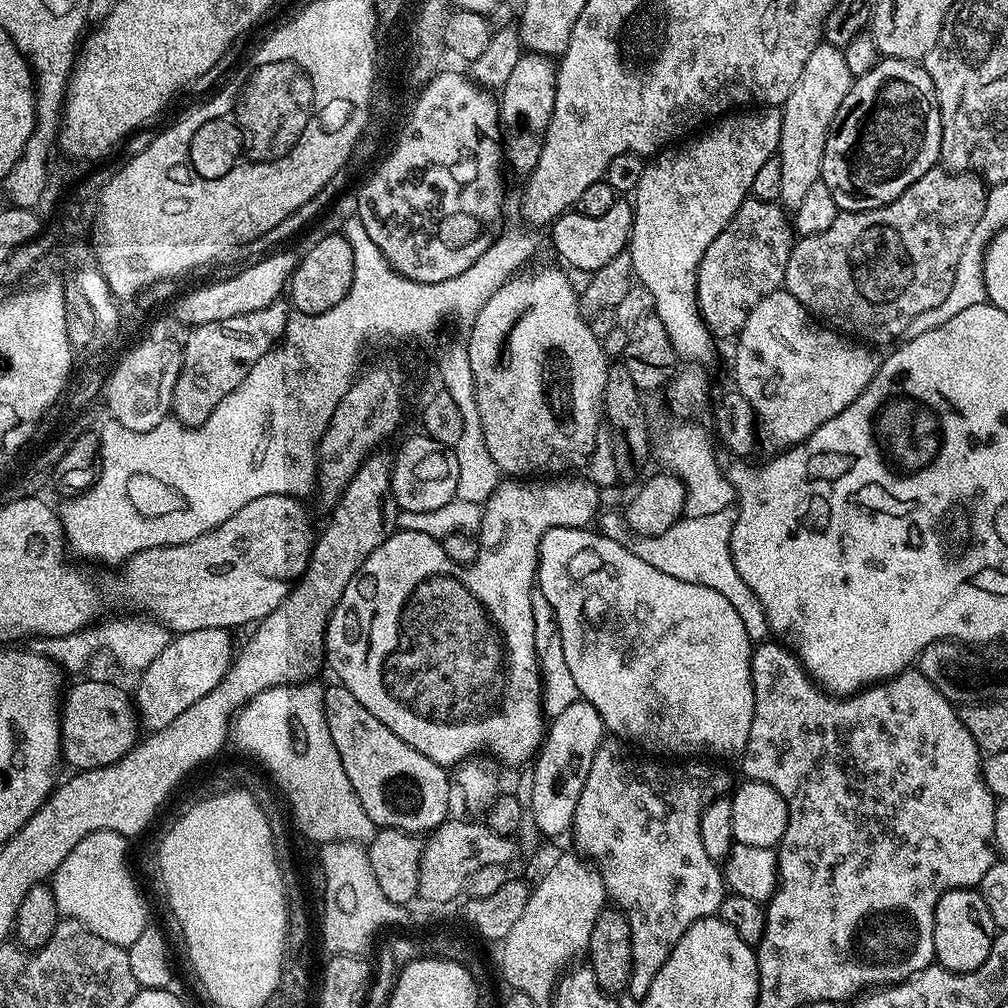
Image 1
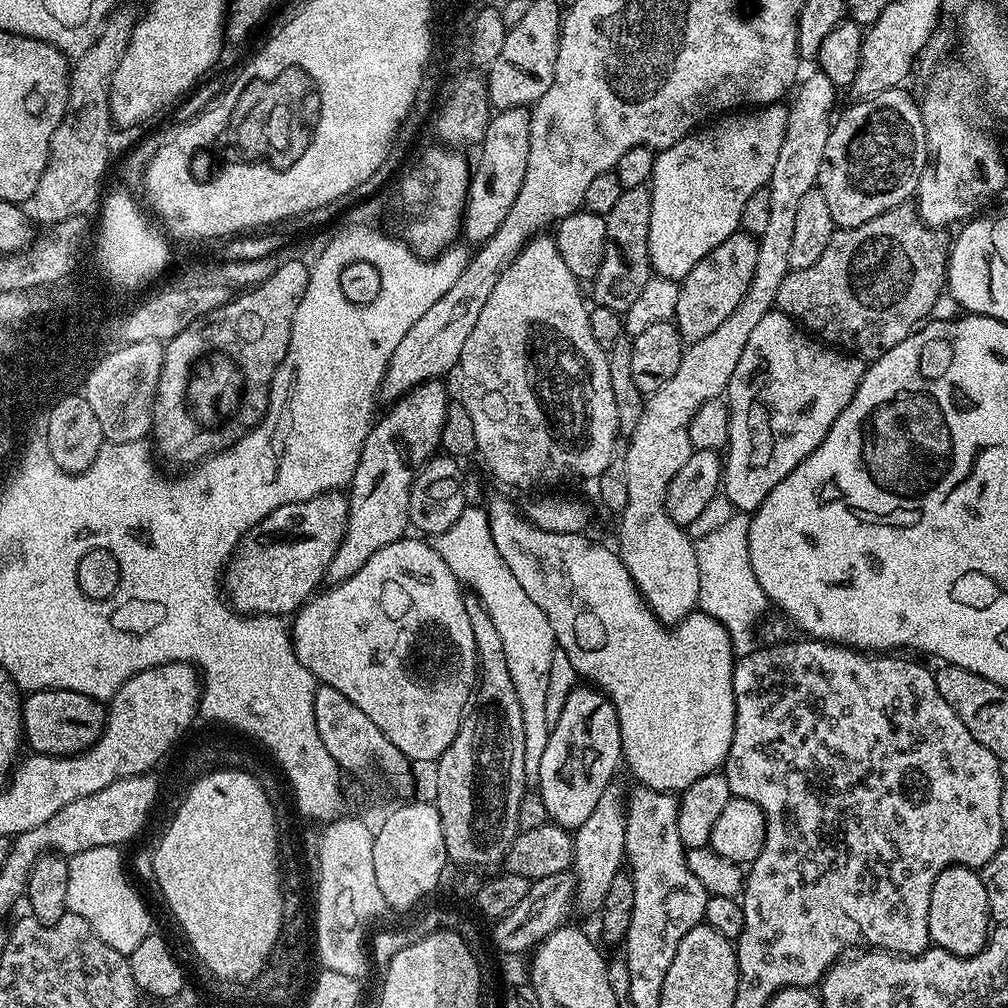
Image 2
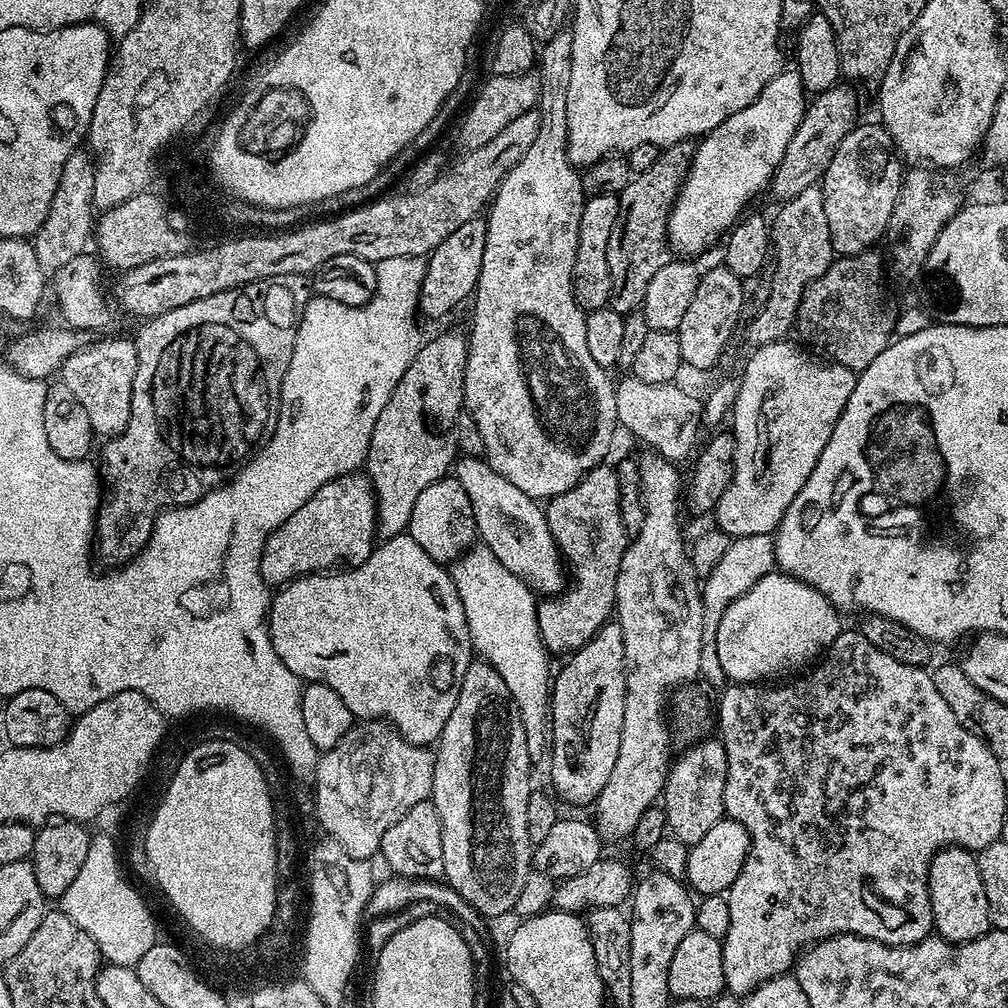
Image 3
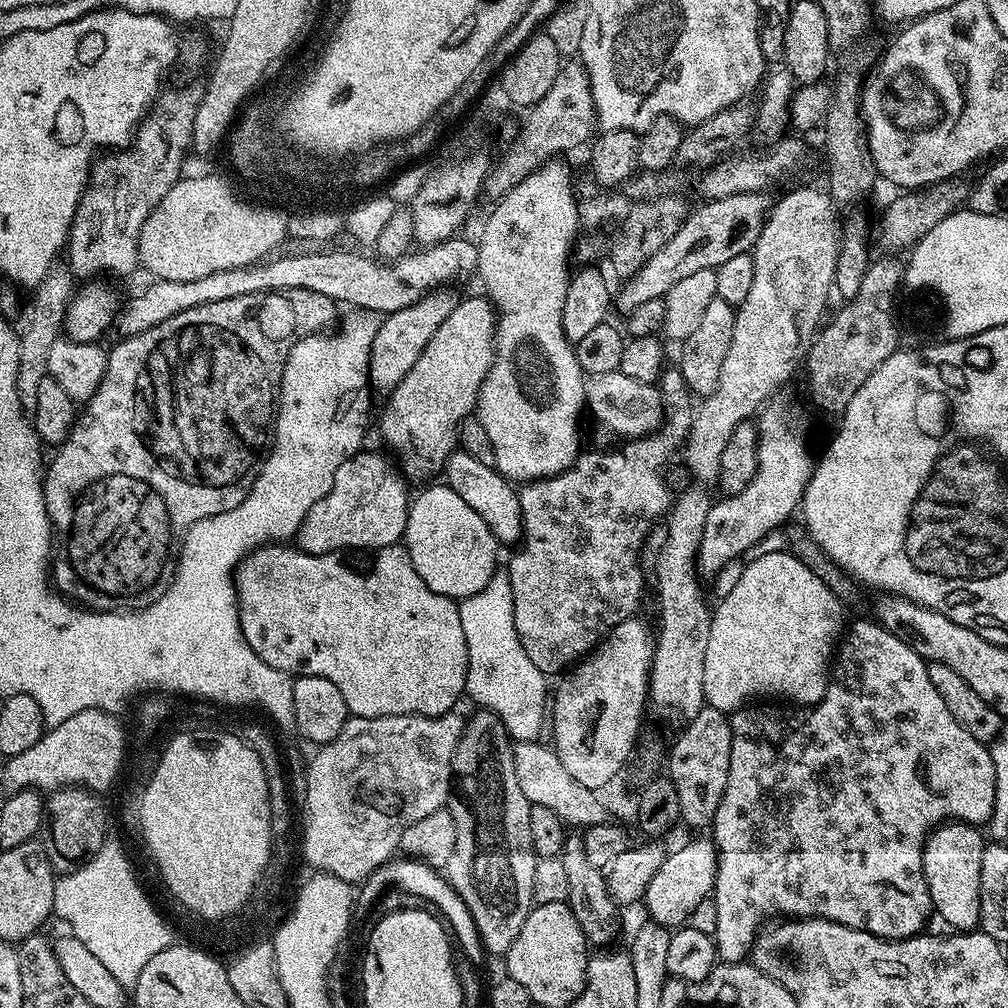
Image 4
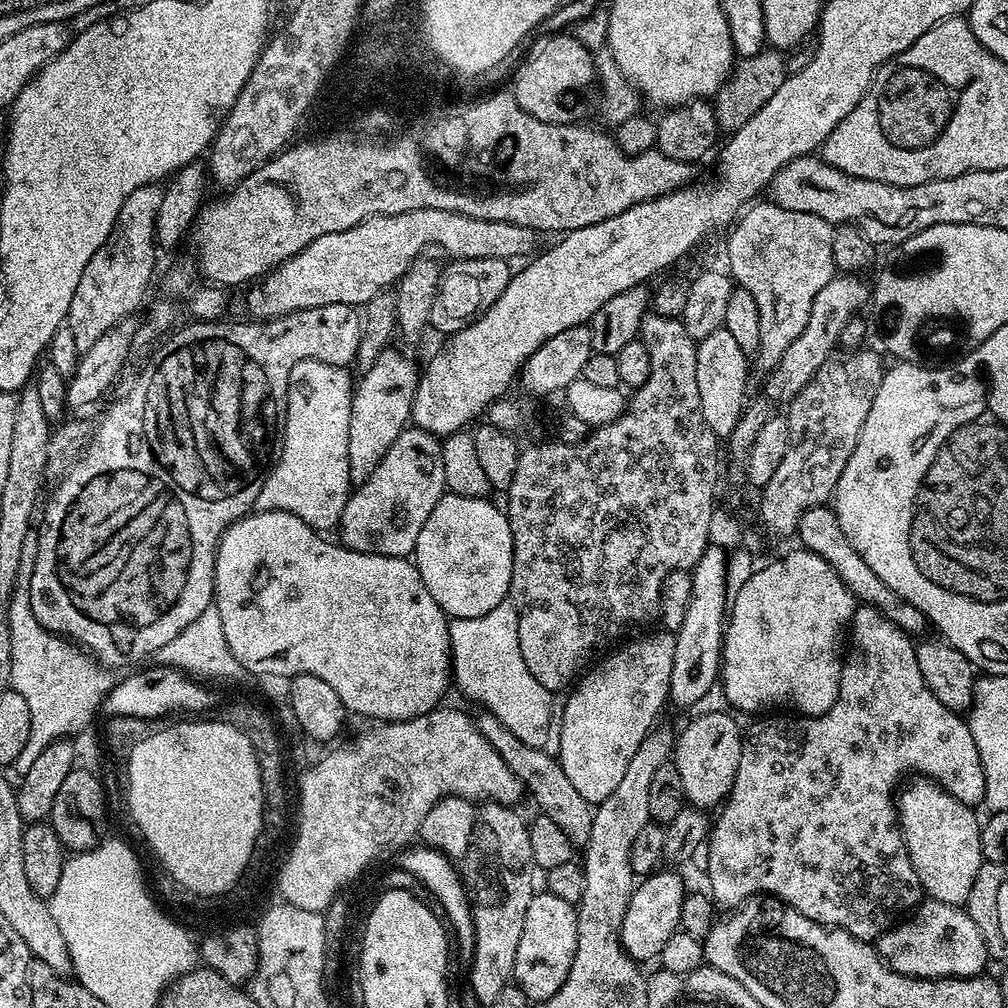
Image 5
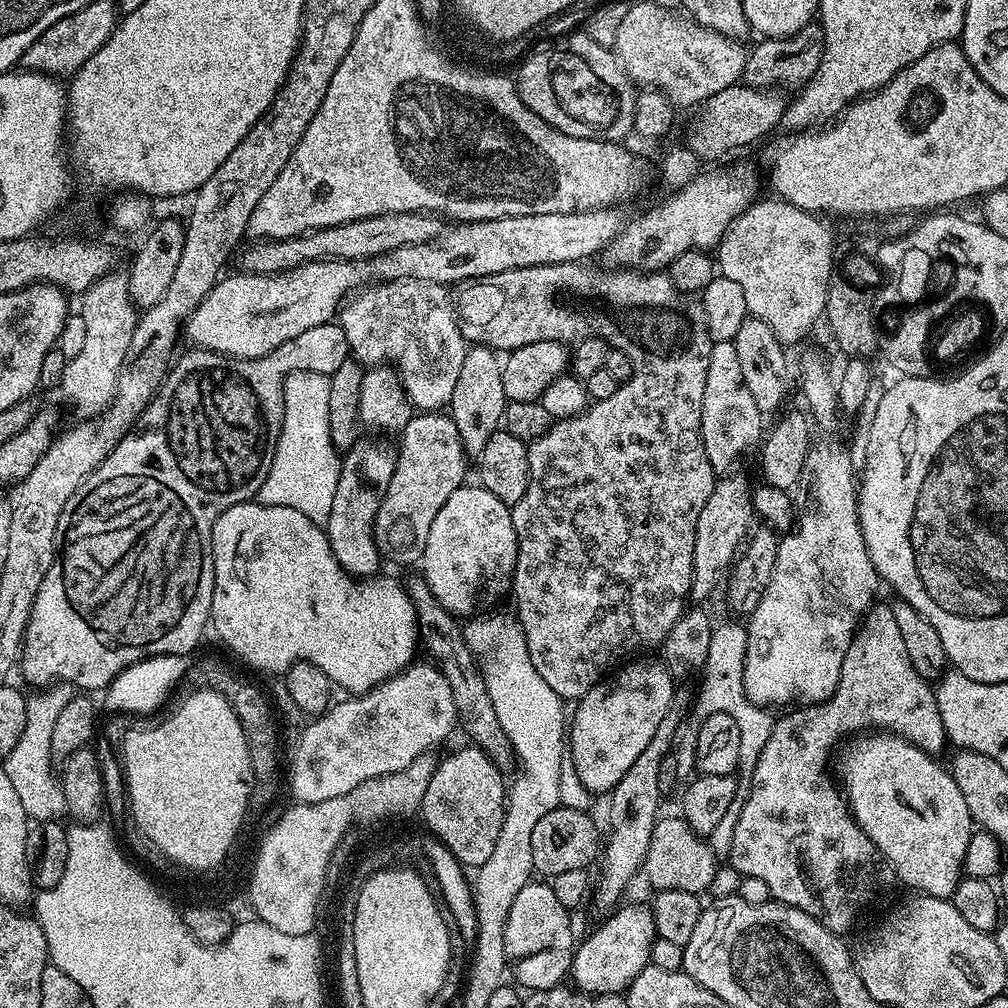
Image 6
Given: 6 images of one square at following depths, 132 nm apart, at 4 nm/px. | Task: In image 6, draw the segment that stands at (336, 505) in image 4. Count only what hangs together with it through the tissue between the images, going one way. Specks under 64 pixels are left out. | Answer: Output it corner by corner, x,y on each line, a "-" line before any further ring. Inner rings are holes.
439,411
413,415
398,440
400,448
396,452
394,474
376,515
374,538
385,561
412,564
415,560
423,561
430,526
438,510
446,506
446,498
465,483
470,460
464,454
458,426
454,426
451,415

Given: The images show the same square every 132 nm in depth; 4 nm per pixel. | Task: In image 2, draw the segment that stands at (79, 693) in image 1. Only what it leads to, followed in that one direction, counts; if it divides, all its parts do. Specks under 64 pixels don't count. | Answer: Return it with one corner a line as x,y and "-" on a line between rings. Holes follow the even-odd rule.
47,688
30,692
23,697
20,717
24,723
24,740
33,753
41,756
79,756
100,739
106,723
106,708
99,700
92,700
70,690

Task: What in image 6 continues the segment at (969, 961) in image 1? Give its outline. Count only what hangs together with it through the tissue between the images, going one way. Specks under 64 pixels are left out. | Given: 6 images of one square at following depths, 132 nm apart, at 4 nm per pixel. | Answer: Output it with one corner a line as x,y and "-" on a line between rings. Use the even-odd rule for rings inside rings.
891,734
857,735
839,749
838,760
839,756
839,783
852,816
884,855
895,879
897,876
906,887
913,888
913,893
943,900
951,898
961,882
966,846
970,846
974,831
972,815
966,810
966,798
962,798
962,790
958,790
951,771
909,740

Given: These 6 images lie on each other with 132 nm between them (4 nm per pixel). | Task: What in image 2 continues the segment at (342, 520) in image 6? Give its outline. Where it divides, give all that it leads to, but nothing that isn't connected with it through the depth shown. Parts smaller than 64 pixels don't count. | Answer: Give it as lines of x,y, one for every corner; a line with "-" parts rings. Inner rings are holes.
527,107
522,108
505,108
497,111
495,115
489,119
488,129
484,135
483,144
479,145
478,152
480,157
477,158
476,164
471,165
470,175
468,178
468,201
464,204
464,223
462,225
463,239
468,239
472,246
479,246
488,241
491,236
495,234
502,226
502,222
506,222
506,214
510,214
510,206
514,206
514,198
518,198
518,190
522,190
522,178
526,178
526,158
530,158
530,118
532,117
531,111

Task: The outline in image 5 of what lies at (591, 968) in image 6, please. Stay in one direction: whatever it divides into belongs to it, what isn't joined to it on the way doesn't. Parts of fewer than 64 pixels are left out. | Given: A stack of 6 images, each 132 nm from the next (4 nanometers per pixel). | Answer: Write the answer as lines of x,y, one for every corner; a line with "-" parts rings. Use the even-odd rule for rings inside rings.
657,870
651,876
641,879
632,889
632,897
626,906
626,914
620,926
620,945
630,959
637,962
655,961
660,955
662,946
680,928
682,902
686,887
672,872

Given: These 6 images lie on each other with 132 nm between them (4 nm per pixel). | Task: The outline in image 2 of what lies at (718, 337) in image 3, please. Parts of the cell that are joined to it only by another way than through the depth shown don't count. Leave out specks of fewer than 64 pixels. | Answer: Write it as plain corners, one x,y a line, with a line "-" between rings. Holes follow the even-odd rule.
738,230
726,242
714,246
684,280
679,281
678,310
674,317
676,328
685,345
698,342
712,333
716,327
722,326
738,302
746,294
750,286
750,278
754,278
754,266
758,266
758,240
743,230

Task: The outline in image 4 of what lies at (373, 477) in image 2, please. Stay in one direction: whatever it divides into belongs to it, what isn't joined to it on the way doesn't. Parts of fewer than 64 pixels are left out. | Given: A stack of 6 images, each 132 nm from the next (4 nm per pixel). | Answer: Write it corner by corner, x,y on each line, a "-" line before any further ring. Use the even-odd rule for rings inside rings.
479,295
468,296
465,300
457,299
454,310
450,310
446,322
434,330
434,338
430,338
424,347
410,374
406,374
406,378
387,397
388,405
380,416
380,432
384,435
385,442
400,455
399,463
405,473
413,472
416,476
424,476
435,468
443,469
449,456
457,451
461,422
473,415
476,400
480,397
480,387
488,377
496,355
494,341
498,319
492,301
487,295

